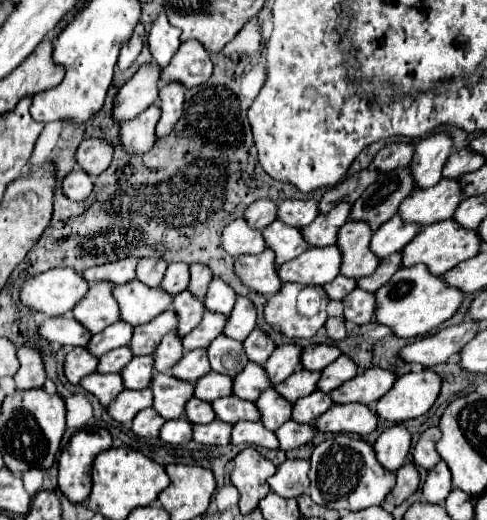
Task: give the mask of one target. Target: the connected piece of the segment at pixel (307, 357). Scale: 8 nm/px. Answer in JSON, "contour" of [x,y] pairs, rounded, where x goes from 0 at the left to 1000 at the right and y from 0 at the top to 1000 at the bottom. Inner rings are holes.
{"contour":[[[630,663],[618,679],[618,706],[630,713],[663,713],[696,683],[700,675],[684,663]]]}

